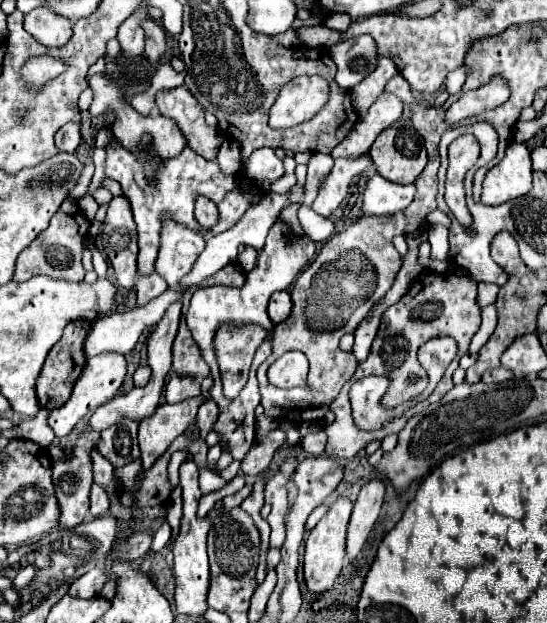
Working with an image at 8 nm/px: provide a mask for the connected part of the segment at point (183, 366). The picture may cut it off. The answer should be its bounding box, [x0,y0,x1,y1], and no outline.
[171,287,209,379]

